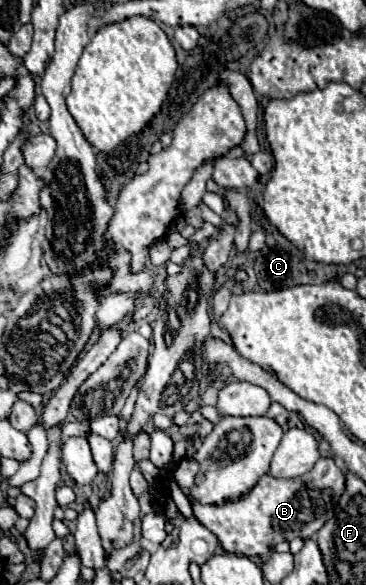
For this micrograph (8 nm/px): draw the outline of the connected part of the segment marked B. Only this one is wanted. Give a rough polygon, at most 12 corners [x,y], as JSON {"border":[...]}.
{"border":[[333,458],[195,516],[231,554],[311,538],[345,476]]}

